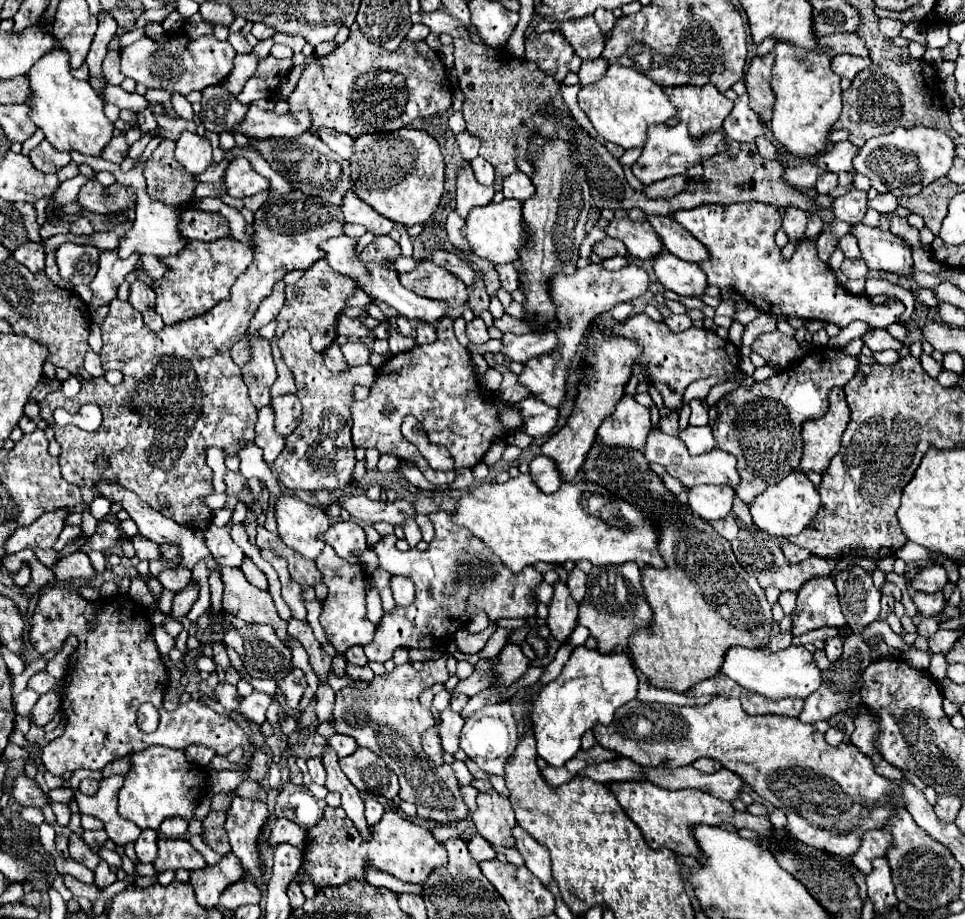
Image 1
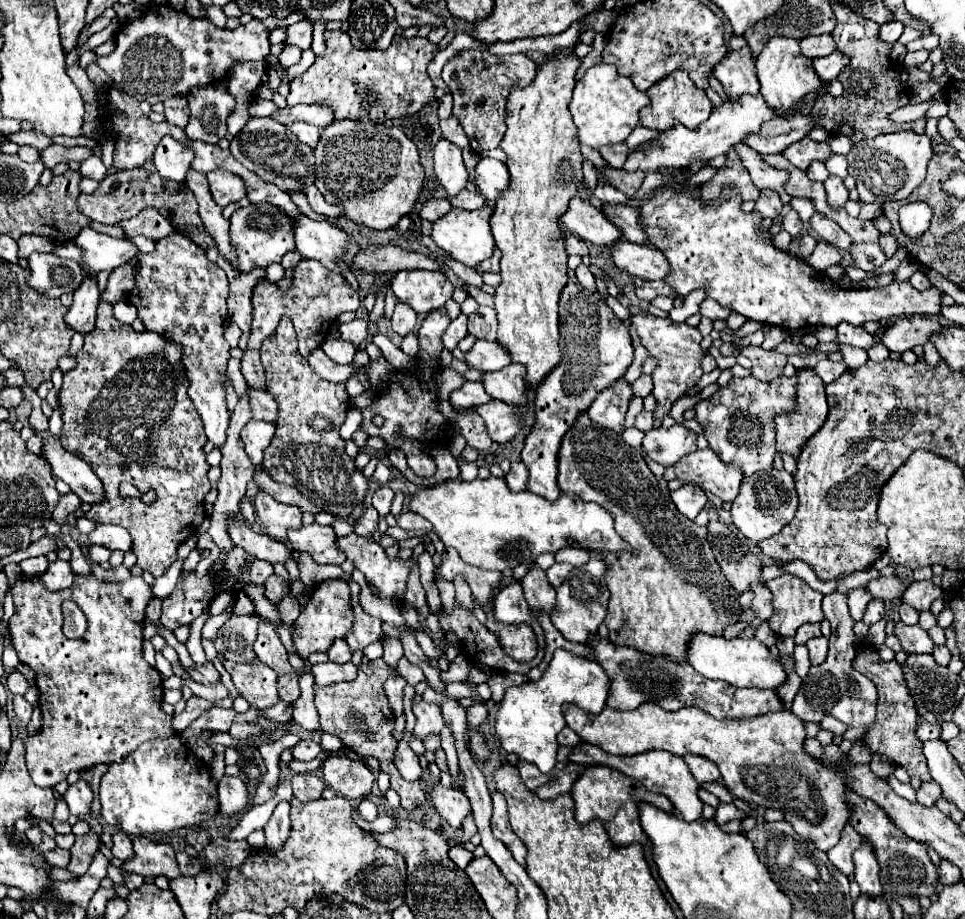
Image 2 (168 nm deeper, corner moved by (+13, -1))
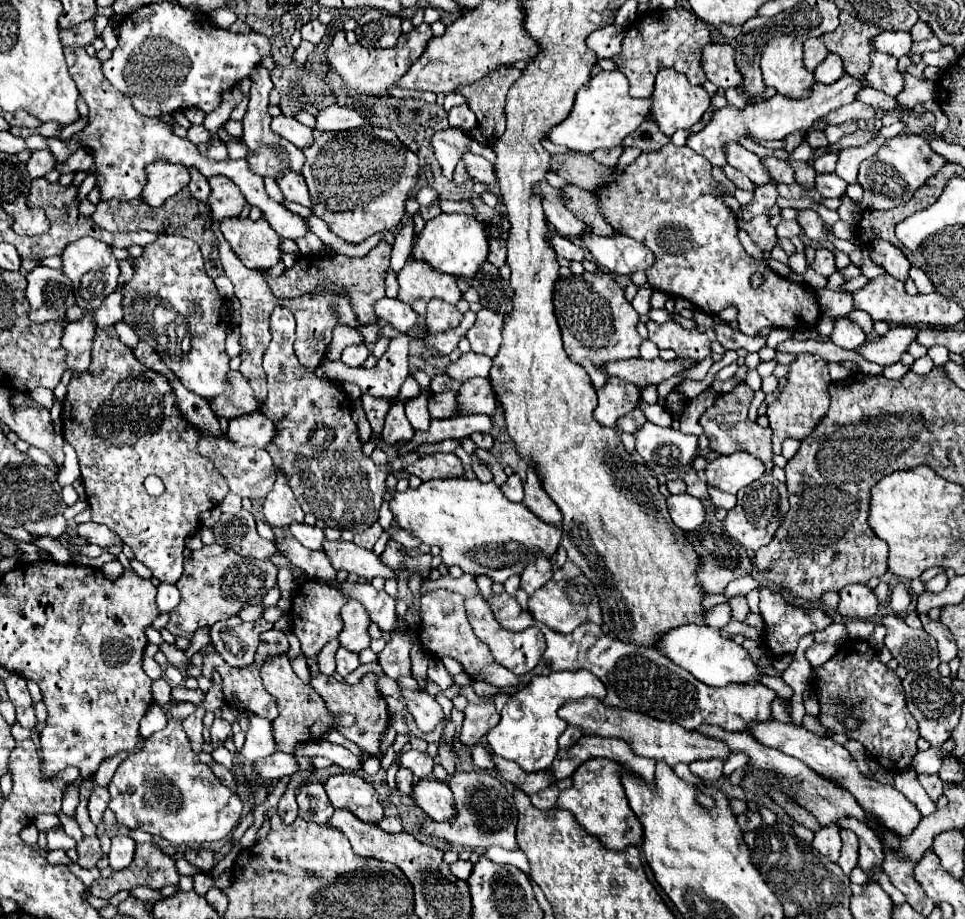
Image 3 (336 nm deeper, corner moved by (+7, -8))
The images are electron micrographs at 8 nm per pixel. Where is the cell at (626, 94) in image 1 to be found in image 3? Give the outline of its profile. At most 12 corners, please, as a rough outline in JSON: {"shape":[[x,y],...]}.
{"shape":[[599,71],[547,131],[583,153],[617,147],[645,121],[621,71]]}

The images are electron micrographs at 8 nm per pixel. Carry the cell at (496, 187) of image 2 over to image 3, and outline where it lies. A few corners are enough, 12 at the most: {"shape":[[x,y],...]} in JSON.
{"shape":[[465,151],[467,173],[489,187],[497,181],[495,167],[485,157]]}

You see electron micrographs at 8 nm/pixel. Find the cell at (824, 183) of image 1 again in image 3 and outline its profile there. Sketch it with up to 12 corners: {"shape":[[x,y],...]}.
{"shape":[[827,153],[813,165],[815,171],[835,171],[839,153]]}

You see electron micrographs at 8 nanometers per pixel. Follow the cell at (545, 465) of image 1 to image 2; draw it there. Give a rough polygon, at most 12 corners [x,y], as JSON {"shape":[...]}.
{"shape":[[511,462],[505,476],[515,492],[527,490],[527,468],[523,462]]}

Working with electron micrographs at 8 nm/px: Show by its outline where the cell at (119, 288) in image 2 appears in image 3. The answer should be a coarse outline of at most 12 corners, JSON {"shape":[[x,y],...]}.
{"shape":[[113,291],[93,313],[95,329],[123,319],[121,293]]}

